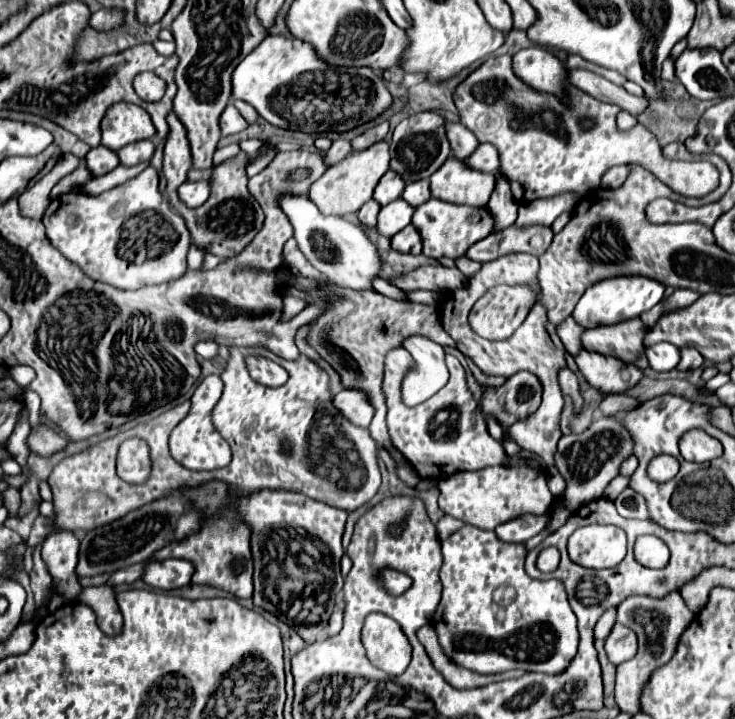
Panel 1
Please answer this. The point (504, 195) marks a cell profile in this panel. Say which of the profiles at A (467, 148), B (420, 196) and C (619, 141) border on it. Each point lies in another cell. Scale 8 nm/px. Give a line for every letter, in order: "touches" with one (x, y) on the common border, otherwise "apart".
A: apart
B: apart
C: touches (510, 184)

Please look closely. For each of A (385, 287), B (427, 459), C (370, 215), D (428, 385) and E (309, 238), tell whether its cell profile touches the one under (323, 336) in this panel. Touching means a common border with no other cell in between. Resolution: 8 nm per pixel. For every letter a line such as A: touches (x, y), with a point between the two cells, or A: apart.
A: touches (387, 296)
B: touches (383, 394)
C: apart
D: touches (424, 336)
E: touches (351, 288)

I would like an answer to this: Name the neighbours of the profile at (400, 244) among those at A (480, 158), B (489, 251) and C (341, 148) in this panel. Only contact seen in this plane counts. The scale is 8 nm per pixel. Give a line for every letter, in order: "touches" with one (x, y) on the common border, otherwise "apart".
A: apart
B: apart
C: apart

